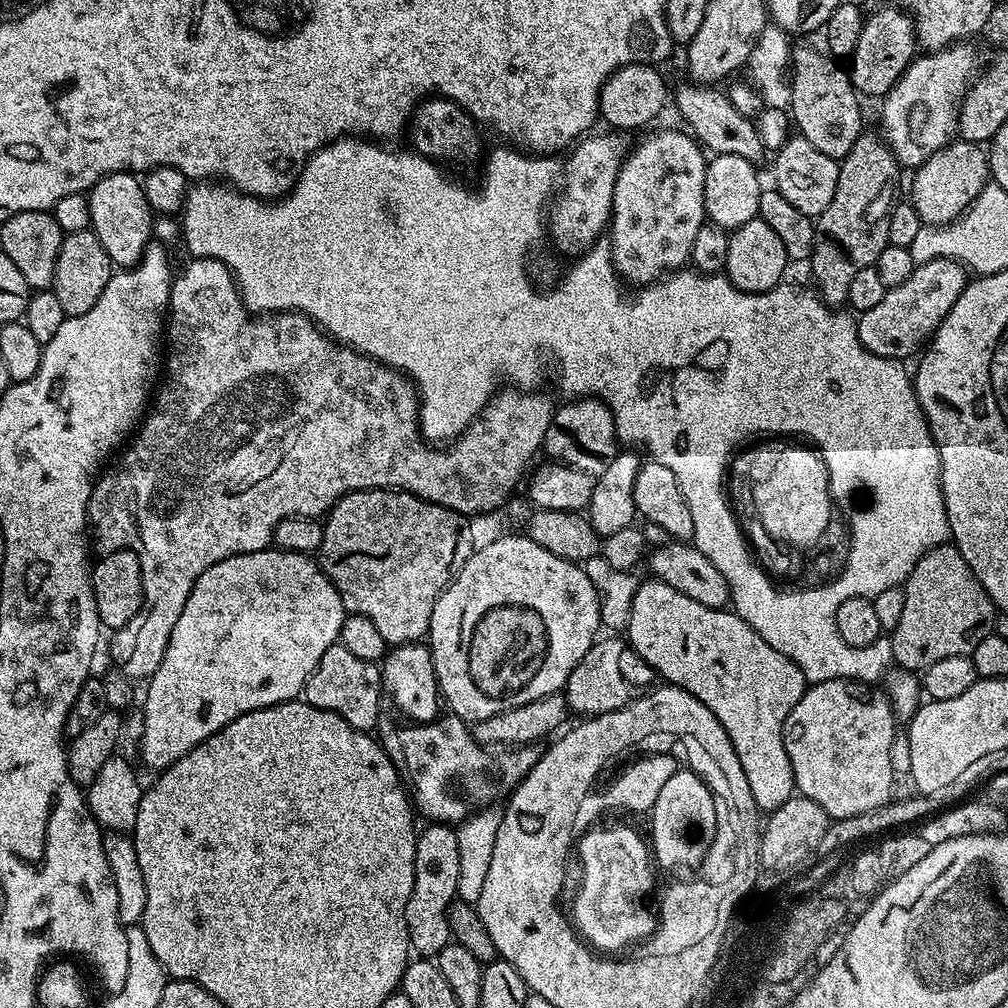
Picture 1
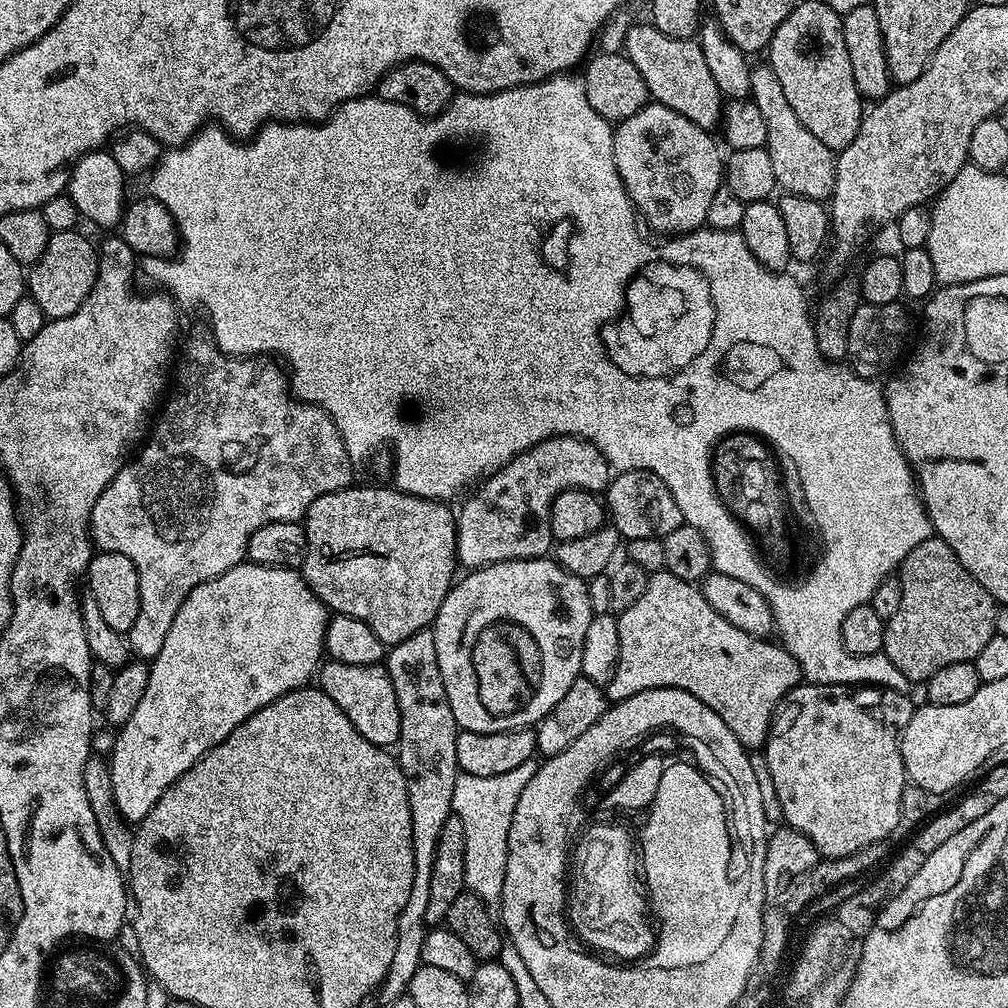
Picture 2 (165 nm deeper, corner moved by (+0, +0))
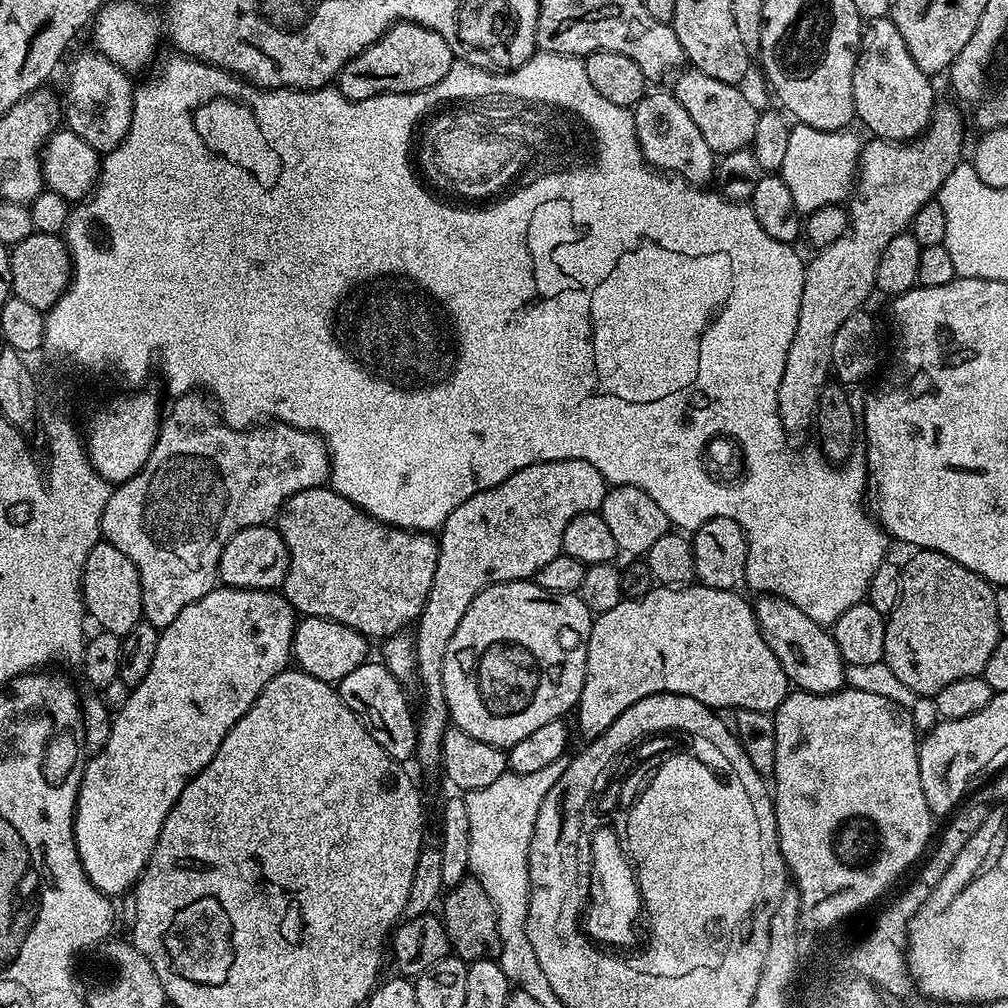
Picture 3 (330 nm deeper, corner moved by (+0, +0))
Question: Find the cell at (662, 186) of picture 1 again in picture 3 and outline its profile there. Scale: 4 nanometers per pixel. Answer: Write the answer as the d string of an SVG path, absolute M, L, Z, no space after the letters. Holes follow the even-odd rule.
M664 92L645 93L633 111L636 137L640 152L644 155L644 162L657 170L667 170L672 174L683 173L683 168L688 164L688 183L707 185L716 171L717 157L710 150L710 146L706 146L706 138L702 138L698 126L694 126L693 118L686 113L676 96Z

